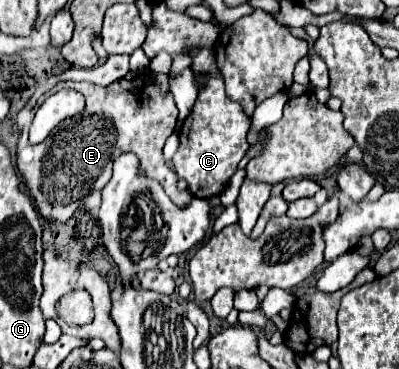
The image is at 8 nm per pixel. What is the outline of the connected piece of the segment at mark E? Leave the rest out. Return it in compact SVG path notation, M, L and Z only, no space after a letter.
M149 72L147 74L137 74L137 78L133 78L133 80L121 78L121 80L109 84L105 88L103 86L95 86L95 84L89 82L59 82L37 100L36 106L39 107L47 96L58 92L65 86L73 90L79 90L85 96L85 100L87 100L85 110L81 112L79 120L77 120L77 116L73 116L69 120L63 120L47 136L47 140L43 140L41 144L29 144L29 126L24 126L21 129L19 148L17 148L19 174L25 178L29 194L35 198L37 208L39 208L39 212L41 212L41 216L45 220L51 220L51 222L69 220L73 216L73 212L81 206L81 200L85 200L93 190L103 188L111 180L113 160L117 156L121 156L123 152L135 152L139 156L143 172L147 176L159 180L173 202L179 202L179 206L185 206L191 200L189 192L179 192L179 188L177 188L177 180L179 178L177 178L175 170L171 170L167 166L167 162L163 160L163 144L173 134L175 124L177 124L177 106L175 106L173 94L159 90L155 86L155 78Z

